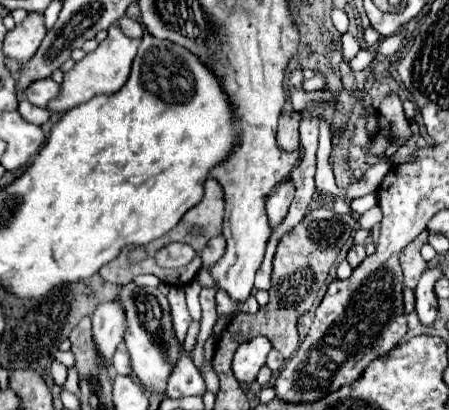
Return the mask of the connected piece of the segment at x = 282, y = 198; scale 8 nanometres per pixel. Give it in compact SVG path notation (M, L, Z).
M283 180L279 184L279 188L267 198L267 216L269 216L269 222L271 226L275 228L287 214L291 202L293 202L293 196L295 196L295 184L293 180Z

